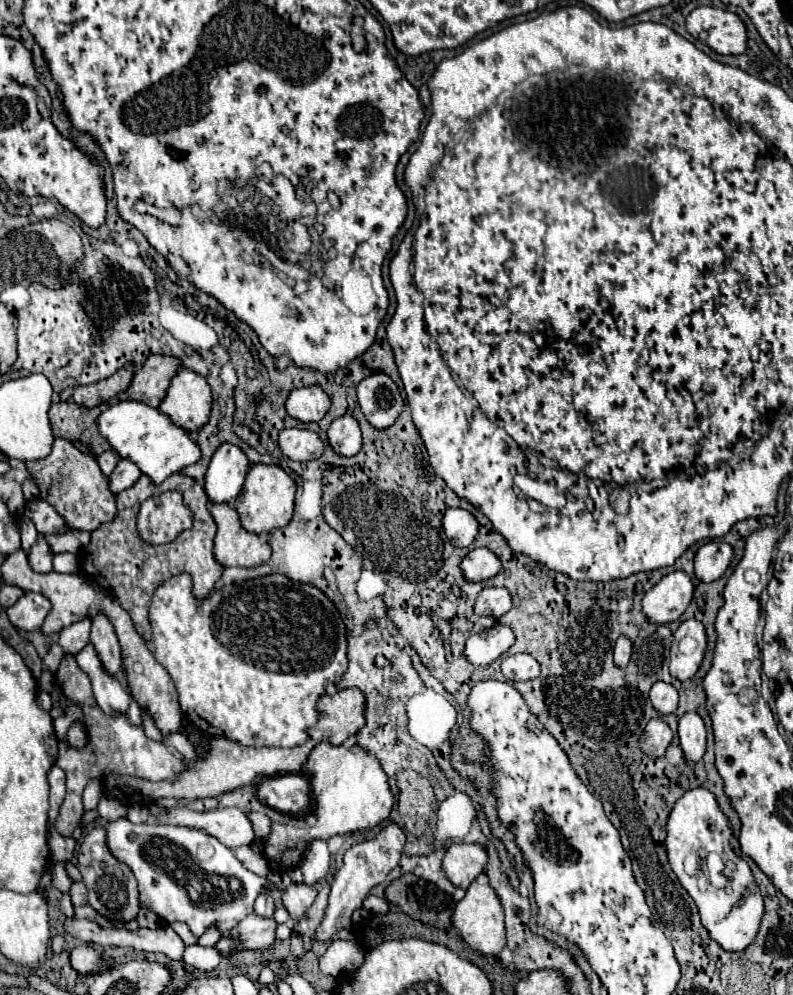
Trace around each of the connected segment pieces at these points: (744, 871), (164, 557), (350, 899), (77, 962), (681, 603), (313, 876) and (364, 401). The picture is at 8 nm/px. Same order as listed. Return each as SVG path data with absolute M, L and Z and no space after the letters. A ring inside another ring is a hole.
M703 787L687 791L669 813L667 837L665 837L669 865L677 875L679 883L687 889L687 893L695 901L701 915L701 923L709 931L709 937L717 941L721 949L739 953L753 943L759 931L759 923L763 917L763 897L755 885L749 865L733 853L729 839L731 839L729 819L721 813L713 793ZM707 851L717 851L725 859L725 865L731 867L729 883L723 889L717 889L709 883L709 875L701 859Z
M183 473L169 475L161 485L153 485L149 477L141 475L137 483L117 495L117 517L111 523L101 525L101 529L91 533L91 541L83 551L79 553L79 571L95 581L101 589L113 593L113 597L119 601L119 605L131 615L139 635L145 641L151 641L149 637L149 619L147 609L153 597L153 591L167 581L173 575L189 573L193 579L191 593L195 599L205 599L211 591L217 579L223 573L223 567L213 557L213 537L215 537L215 521L211 513L207 511L207 497L201 485L197 485L191 477L185 477ZM165 491L179 491L183 495L185 505L193 513L193 527L177 537L177 541L169 545L145 545L137 533L135 521L139 507L145 499L153 495L161 495Z
M391 823L375 839L357 843L345 853L343 867L337 871L335 881L331 885L331 895L329 895L329 905L327 905L325 917L311 937L313 941L327 943L333 939L335 933L339 933L341 929L351 925L351 915L355 909L359 909L363 905L363 899L367 897L369 889L383 883L385 877L389 875L389 871L399 863L403 845L405 845L405 833L395 823Z
M79 943L71 949L71 963L79 973L101 973L105 971L105 959L103 953L93 949L87 943Z
M673 571L665 575L653 589L649 589L641 601L645 617L655 623L677 621L693 597L693 583L687 573Z
M313 841L301 861L303 881L307 885L313 885L317 881L323 881L329 873L329 849L328 841Z
M385 373L365 377L357 387L359 407L375 429L391 427L403 411L403 399L397 385Z

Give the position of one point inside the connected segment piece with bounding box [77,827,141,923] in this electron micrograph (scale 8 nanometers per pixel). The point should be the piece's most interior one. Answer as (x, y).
(112, 892)

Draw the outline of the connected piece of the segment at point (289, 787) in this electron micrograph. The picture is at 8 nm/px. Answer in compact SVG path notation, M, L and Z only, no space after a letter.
M301 773L264 778L257 795L281 813L303 815L309 809L309 781Z

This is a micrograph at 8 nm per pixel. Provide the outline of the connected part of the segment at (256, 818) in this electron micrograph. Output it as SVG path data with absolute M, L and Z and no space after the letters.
M249 811L247 813L251 825L253 825L253 833L255 833L255 843L261 845L265 841L265 837L269 837L269 825L271 825L271 819L263 813L255 813L255 811Z

